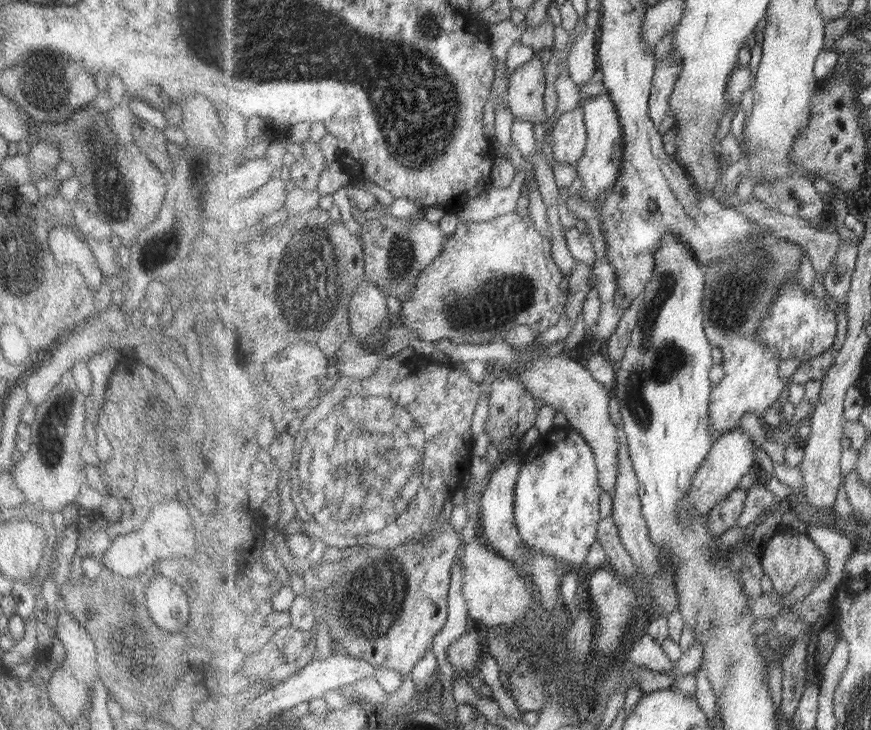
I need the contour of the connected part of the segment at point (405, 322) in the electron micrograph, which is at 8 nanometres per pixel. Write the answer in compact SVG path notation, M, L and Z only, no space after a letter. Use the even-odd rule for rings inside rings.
M517 210L513 213L501 215L499 218L487 222L459 221L456 230L449 235L444 242L444 248L441 254L437 256L435 262L431 264L419 277L413 287L409 297L402 302L401 312L394 316L395 325L413 328L418 339L421 341L437 343L440 340L447 339L449 342L457 344L485 345L503 340L511 328L517 326L528 326L535 333L547 332L549 328L556 326L562 319L566 311L566 303L569 300L570 278L565 276L561 268L557 266L555 258L552 257L552 242L549 241L533 224L529 215L520 215Z

